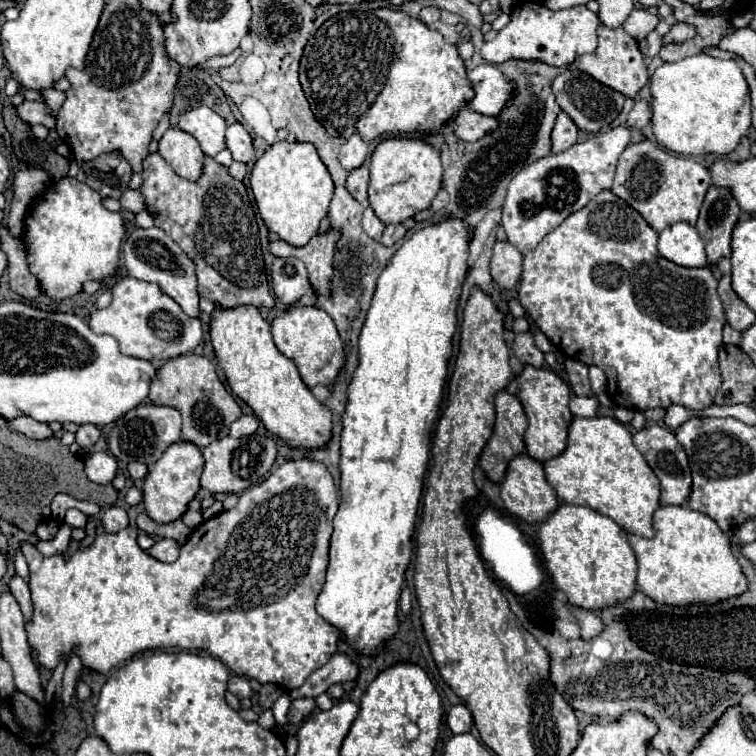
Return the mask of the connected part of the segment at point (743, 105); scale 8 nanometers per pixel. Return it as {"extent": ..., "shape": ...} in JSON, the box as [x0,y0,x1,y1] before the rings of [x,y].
{"extent":[651,54,751,156],"shape":[[[697,54],[663,64],[651,78],[653,134],[667,150],[683,156],[729,154],[751,130],[749,86],[737,62]]]}

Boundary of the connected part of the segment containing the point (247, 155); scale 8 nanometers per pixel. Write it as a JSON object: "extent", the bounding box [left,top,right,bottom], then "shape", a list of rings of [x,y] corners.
{"extent":[225,122,255,164],"shape":[[[235,122],[227,128],[225,140],[227,140],[227,148],[233,154],[233,160],[247,164],[255,158],[255,148],[253,148],[253,142],[251,142],[251,136],[239,122]]]}

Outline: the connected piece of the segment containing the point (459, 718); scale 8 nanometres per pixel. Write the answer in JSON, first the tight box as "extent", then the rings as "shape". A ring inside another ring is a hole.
{"extent":[447,704,473,734],"shape":[[[457,704],[449,710],[447,714],[447,724],[451,728],[453,734],[463,734],[463,732],[469,732],[471,726],[473,726],[473,718],[471,718],[471,712],[467,710],[465,704]]]}

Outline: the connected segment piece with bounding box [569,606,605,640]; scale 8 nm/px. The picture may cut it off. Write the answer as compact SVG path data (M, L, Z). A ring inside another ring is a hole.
M569 606L569 610L577 616L579 620L579 626L581 626L581 638L583 640L591 640L595 636L599 636L603 630L605 630L605 624L601 620L601 616L597 612L589 612L589 610L583 610L583 608L575 608L575 606Z

